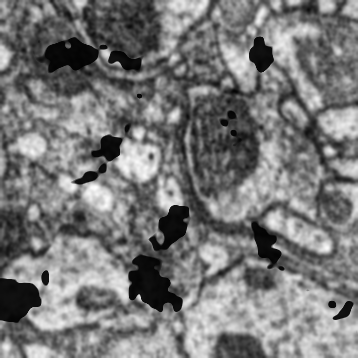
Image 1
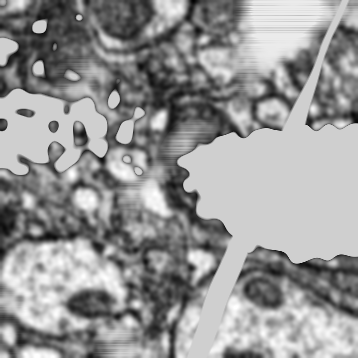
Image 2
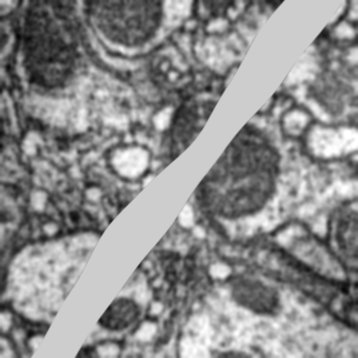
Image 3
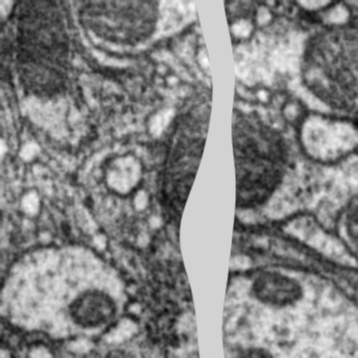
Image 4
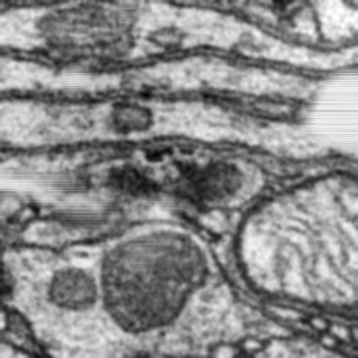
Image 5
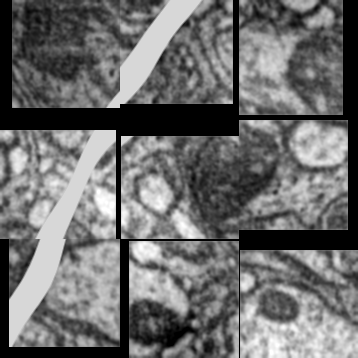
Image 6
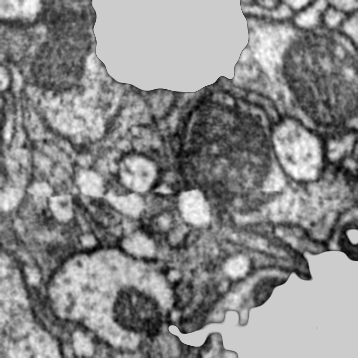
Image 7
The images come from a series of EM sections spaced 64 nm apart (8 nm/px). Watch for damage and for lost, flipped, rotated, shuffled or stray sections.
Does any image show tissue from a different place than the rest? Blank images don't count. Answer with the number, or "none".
5

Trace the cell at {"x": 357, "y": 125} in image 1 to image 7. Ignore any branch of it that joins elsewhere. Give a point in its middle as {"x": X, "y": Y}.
{"x": 301, "y": 154}

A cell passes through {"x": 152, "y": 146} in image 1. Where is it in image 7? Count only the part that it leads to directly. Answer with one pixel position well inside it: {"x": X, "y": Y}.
{"x": 138, "y": 175}

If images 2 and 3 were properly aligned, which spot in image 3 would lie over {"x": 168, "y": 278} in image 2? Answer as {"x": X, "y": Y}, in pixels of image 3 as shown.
{"x": 182, "y": 285}

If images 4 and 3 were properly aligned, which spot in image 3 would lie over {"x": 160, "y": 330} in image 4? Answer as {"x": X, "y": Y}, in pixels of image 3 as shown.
{"x": 176, "y": 328}

